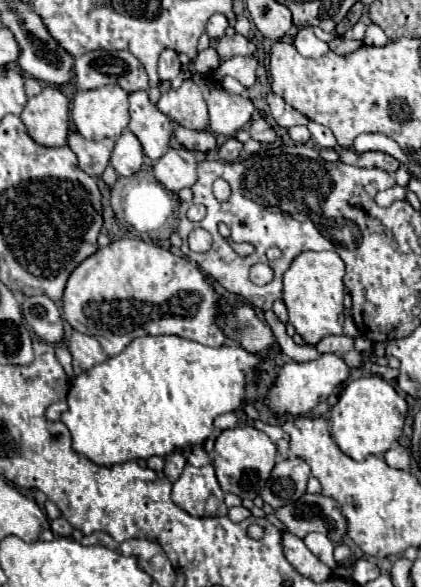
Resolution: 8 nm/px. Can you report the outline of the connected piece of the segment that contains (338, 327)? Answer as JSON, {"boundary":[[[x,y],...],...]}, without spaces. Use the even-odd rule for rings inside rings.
{"boundary":[[[303,252],[283,278],[283,302],[289,310],[289,322],[307,344],[317,344],[331,334],[343,334],[343,286],[345,264],[337,252]]]}

